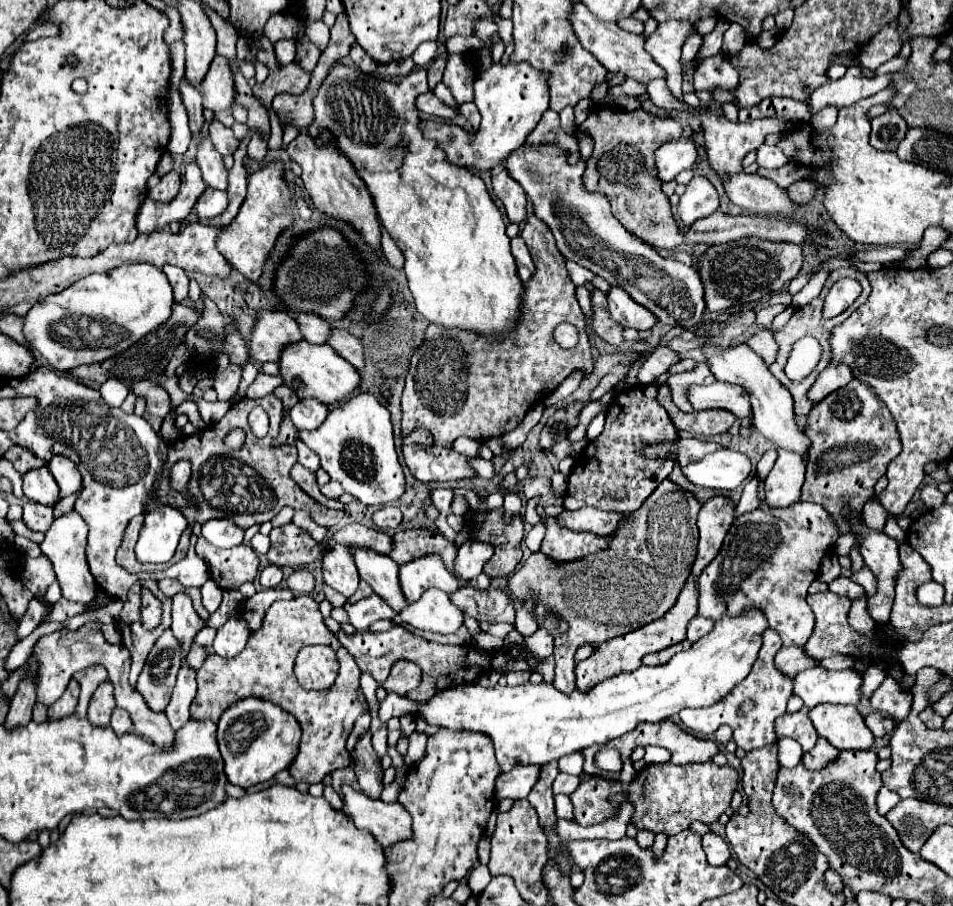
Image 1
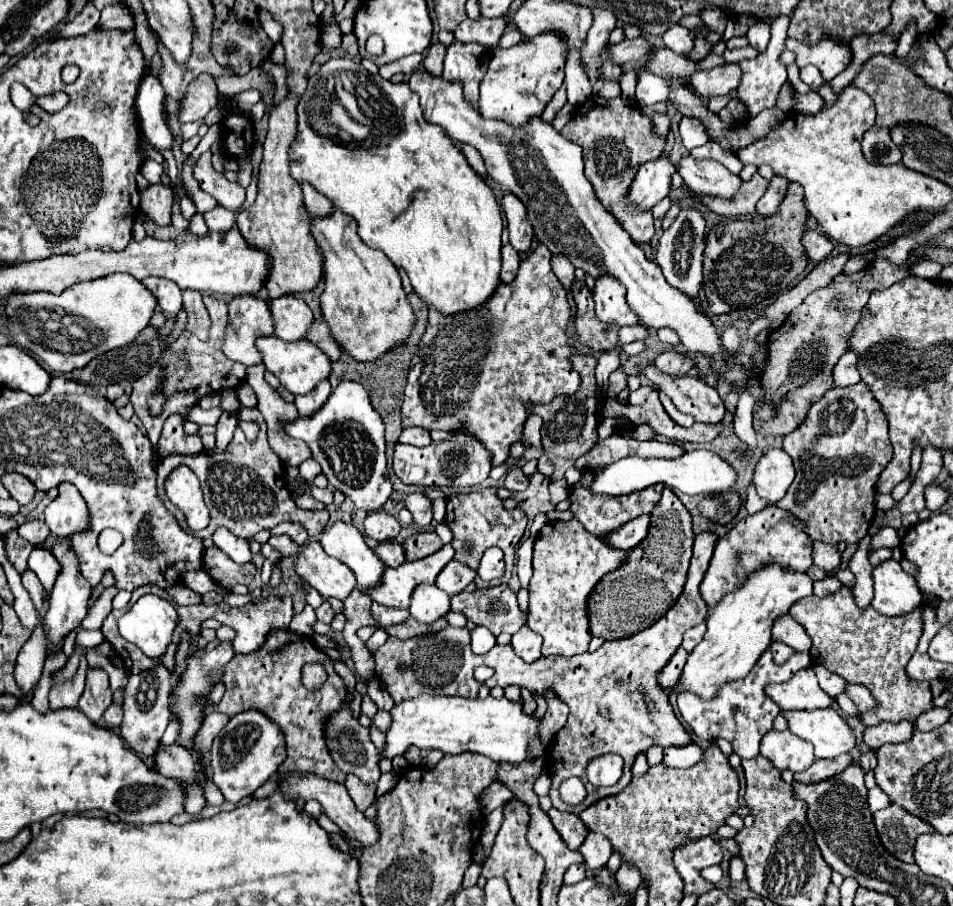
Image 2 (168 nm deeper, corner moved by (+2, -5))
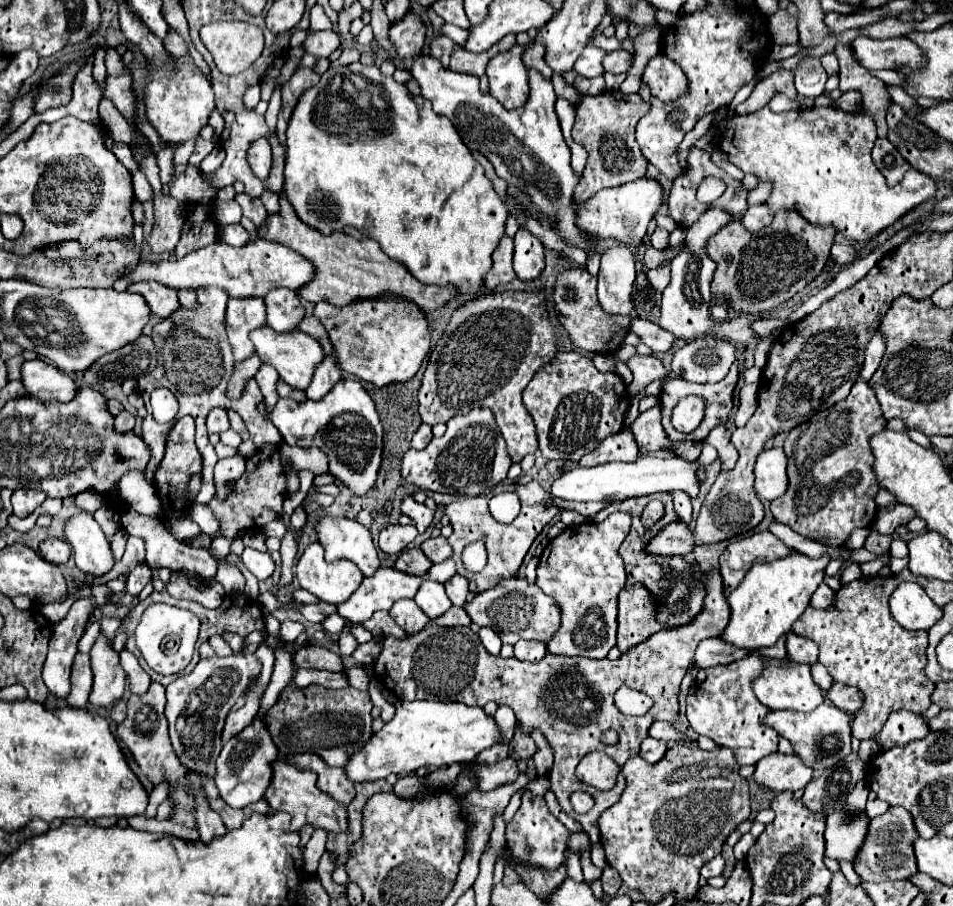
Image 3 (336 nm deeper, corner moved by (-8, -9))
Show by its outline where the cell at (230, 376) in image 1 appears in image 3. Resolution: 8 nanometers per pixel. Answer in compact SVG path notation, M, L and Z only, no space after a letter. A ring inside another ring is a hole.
M215 408L209 417L207 417L207 431L209 433L223 433L229 429L229 419L227 419L227 411L222 408Z

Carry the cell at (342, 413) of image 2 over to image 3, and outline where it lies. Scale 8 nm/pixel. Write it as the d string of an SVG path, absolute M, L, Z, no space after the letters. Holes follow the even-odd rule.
M341 379L319 401L305 399L303 403L297 403L295 399L279 399L271 413L271 423L279 429L287 445L313 445L329 455L329 473L353 493L365 495L375 485L381 465L383 427L375 403L357 379Z

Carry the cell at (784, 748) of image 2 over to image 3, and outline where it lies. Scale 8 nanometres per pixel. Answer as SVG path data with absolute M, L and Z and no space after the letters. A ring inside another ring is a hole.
M771 753L755 765L753 781L761 789L773 793L779 791L799 791L813 779L813 769L805 767L797 755Z

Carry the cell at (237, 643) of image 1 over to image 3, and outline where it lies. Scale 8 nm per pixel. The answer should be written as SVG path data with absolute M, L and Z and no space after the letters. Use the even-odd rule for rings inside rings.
M231 655L201 659L189 675L177 677L167 685L165 717L169 721L169 737L175 753L183 765L215 775L215 759L221 751L221 731L227 713L233 709L237 699L247 691L251 679L261 673L261 661L255 655Z

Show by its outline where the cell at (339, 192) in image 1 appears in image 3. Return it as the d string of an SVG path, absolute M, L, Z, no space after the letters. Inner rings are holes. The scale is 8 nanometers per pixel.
M403 299L355 301L345 307L319 303L313 313L329 333L339 367L375 387L407 383L413 379L431 349L427 319L415 305Z

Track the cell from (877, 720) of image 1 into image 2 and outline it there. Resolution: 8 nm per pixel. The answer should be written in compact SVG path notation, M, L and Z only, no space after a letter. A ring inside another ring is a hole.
M883 721L875 727L867 727L863 739L871 749L877 751L881 745L907 741L911 735L913 735L913 723L909 723L909 721L899 721L899 723Z

